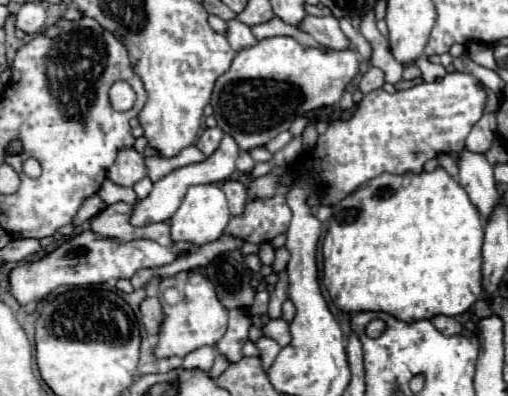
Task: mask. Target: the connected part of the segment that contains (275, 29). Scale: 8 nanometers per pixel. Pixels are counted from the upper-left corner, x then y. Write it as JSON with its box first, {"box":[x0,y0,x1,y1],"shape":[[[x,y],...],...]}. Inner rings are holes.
{"box":[269,16,317,46],"shape":[[[273,16],[273,18],[269,20],[269,36],[291,36],[291,38],[303,42],[303,44],[309,44],[309,46],[315,46],[315,44],[317,44],[309,34],[303,34],[301,30],[285,24],[285,22],[283,22],[281,18],[277,18],[277,16]]]}

